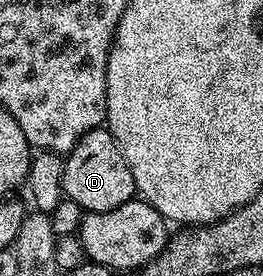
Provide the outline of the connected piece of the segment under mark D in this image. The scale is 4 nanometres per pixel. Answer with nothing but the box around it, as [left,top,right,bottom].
[61,127,136,214]

